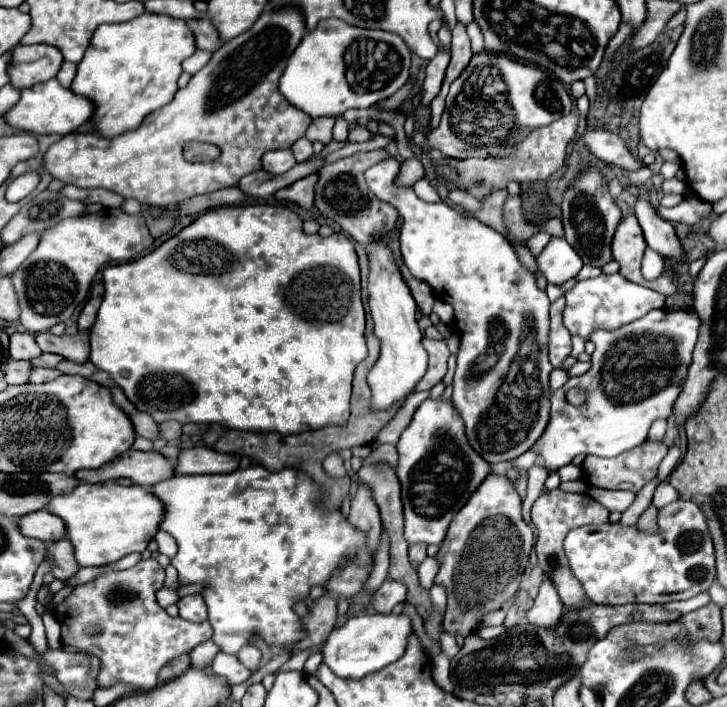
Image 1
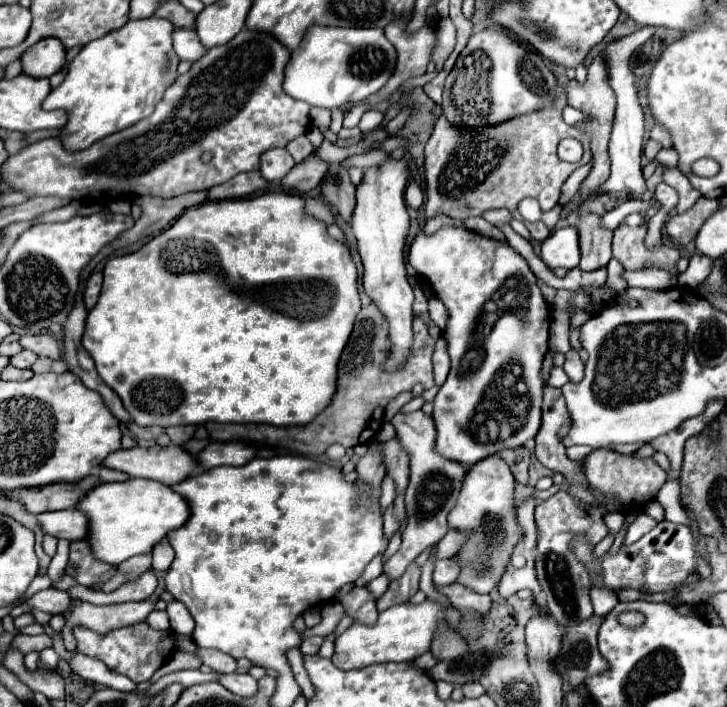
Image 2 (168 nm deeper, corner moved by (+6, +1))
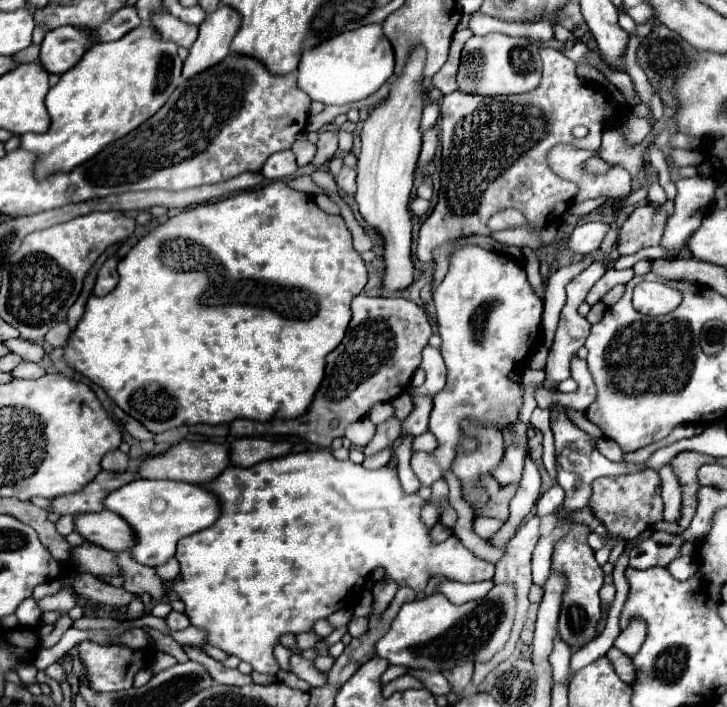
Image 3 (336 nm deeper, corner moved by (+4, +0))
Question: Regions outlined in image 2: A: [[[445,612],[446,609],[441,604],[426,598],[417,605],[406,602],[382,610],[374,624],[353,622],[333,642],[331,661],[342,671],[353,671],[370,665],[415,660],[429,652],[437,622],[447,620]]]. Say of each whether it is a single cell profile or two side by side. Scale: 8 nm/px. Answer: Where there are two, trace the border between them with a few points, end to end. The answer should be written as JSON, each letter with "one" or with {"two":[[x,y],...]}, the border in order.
{"A":"one"}

